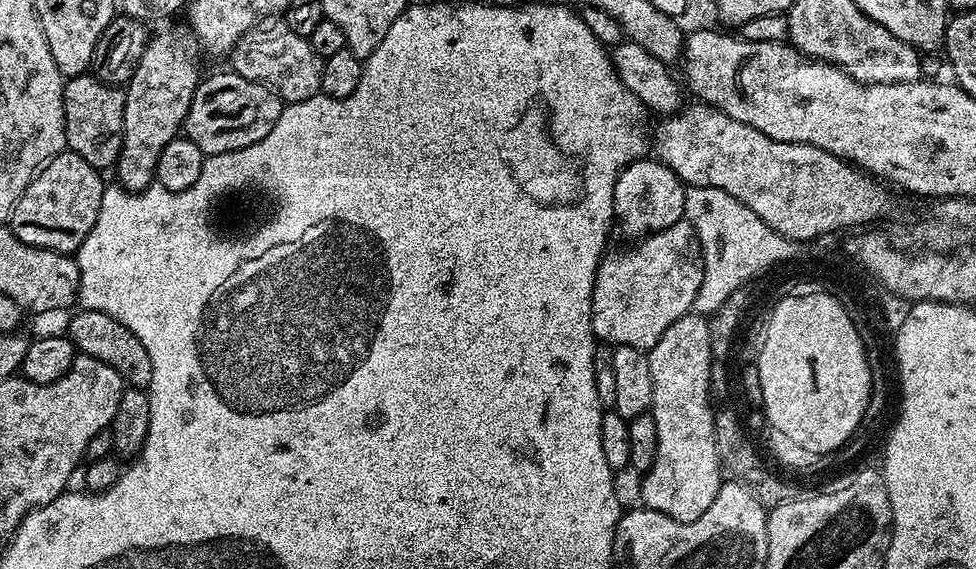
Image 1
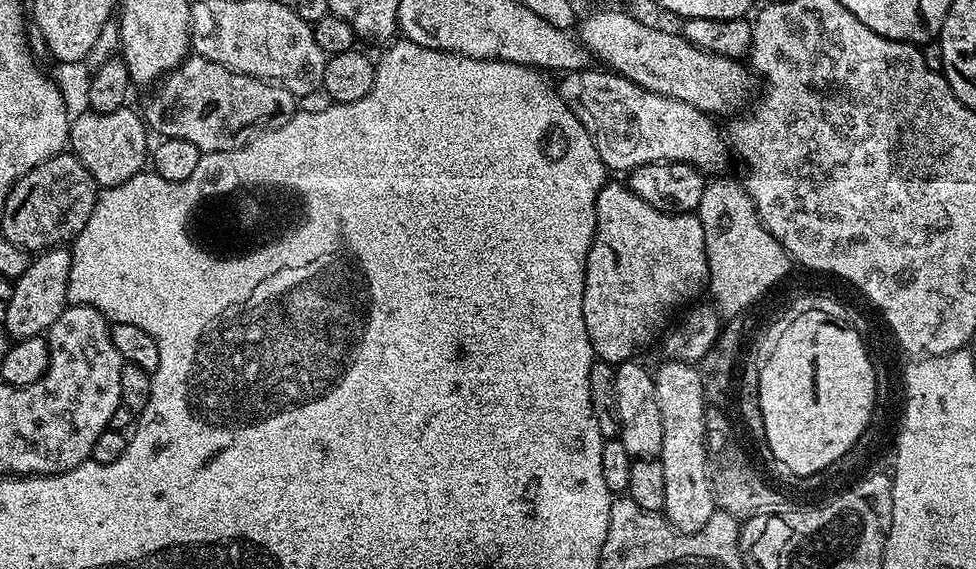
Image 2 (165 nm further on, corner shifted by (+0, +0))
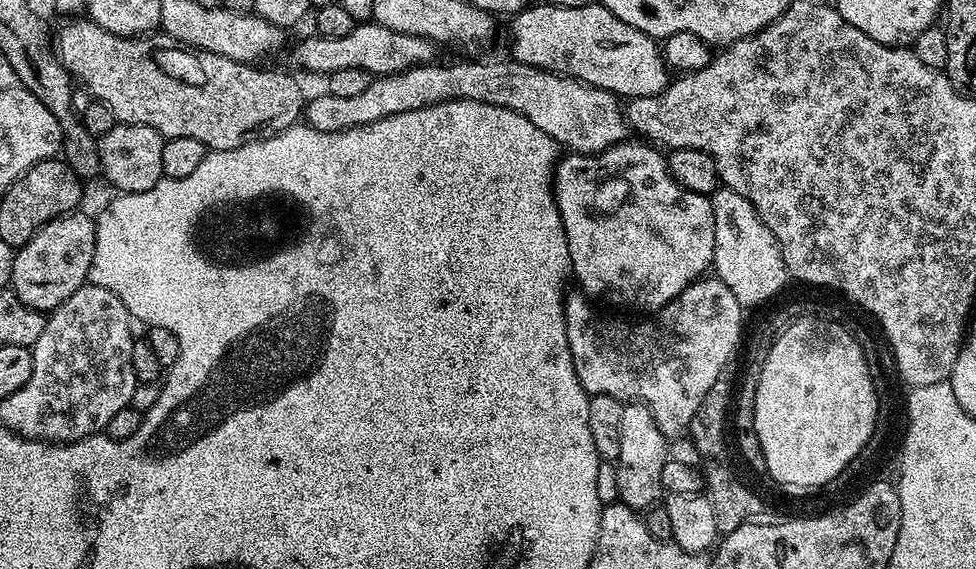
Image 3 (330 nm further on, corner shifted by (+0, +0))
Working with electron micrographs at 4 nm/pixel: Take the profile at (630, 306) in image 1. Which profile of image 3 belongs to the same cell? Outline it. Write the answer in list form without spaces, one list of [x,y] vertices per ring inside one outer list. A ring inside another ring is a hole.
[[[629,138],[622,144],[615,144],[606,150],[595,152],[593,156],[585,156],[583,154],[561,155],[552,181],[552,191],[556,194],[556,209],[562,218],[562,226],[566,234],[568,253],[572,263],[570,272],[574,280],[580,283],[577,284],[579,291],[589,298],[601,296],[602,299],[613,300],[616,304],[625,304],[628,308],[637,308],[640,314],[651,314],[658,311],[662,306],[666,306],[674,298],[678,298],[678,294],[682,294],[682,290],[686,290],[686,286],[690,286],[694,281],[701,279],[707,273],[704,271],[707,268],[709,271],[713,267],[714,210],[709,197],[686,190],[676,181],[668,169],[665,153],[659,147],[653,146],[648,142],[639,144],[635,139]]]

